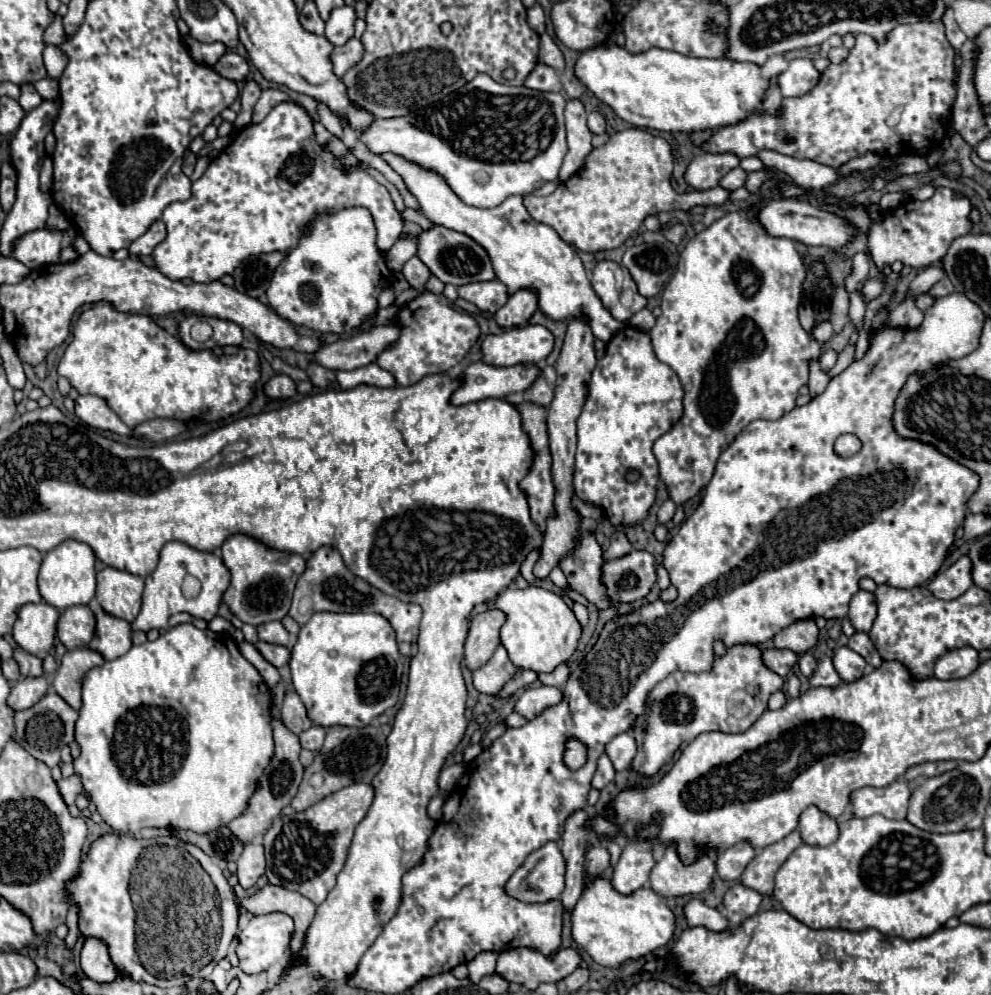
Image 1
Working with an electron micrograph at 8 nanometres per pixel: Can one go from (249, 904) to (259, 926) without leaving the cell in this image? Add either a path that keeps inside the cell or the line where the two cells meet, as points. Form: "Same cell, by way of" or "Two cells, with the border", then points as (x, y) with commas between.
Two cells, with the border (254, 916), (279, 912), (286, 913), (289, 917), (293, 918), (294, 929), (287, 955)

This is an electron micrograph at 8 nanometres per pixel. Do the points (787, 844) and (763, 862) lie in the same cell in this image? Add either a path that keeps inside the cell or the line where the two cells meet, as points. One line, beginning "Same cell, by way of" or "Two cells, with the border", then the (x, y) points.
Same cell, by way of (775, 858)

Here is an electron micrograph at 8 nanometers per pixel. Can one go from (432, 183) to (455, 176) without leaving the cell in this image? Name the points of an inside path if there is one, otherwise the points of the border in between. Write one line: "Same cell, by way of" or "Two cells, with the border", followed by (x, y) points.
Two cells, with the border (414, 163), (427, 171), (437, 173), (439, 177), (445, 179), (449, 189), (464, 203)

